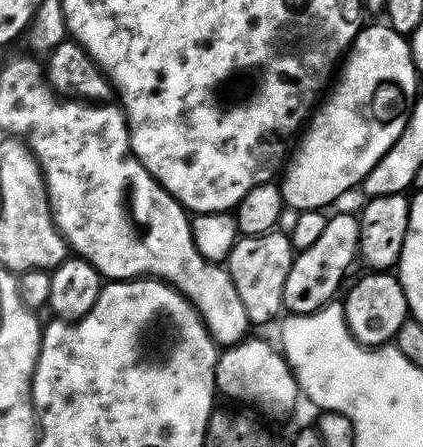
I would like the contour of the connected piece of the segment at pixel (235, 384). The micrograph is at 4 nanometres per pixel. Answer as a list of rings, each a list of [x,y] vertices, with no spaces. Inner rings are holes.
[[[246,339],[220,355],[217,363],[218,391],[239,402],[265,406],[273,416],[283,416],[301,400],[297,379],[284,355],[275,346],[274,349],[261,340],[253,339]]]

